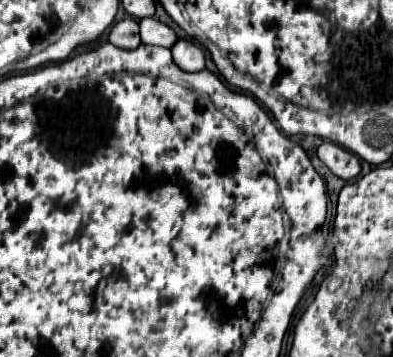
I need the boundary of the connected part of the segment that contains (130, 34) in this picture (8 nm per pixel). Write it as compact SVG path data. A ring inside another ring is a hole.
M126 18L118 24L112 26L110 30L110 36L108 40L114 44L114 46L120 46L120 48L126 48L126 50L132 50L140 44L140 34L138 34L138 20L134 18Z

